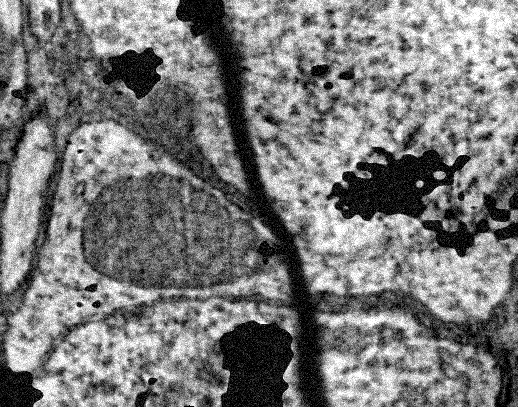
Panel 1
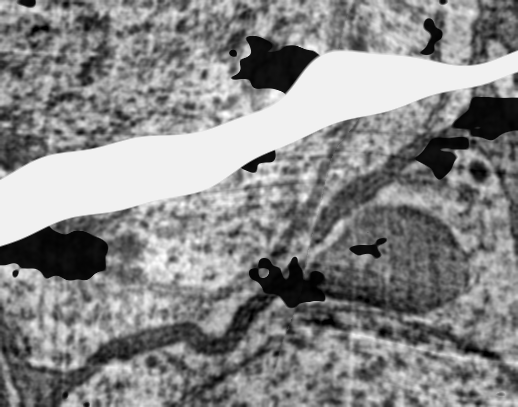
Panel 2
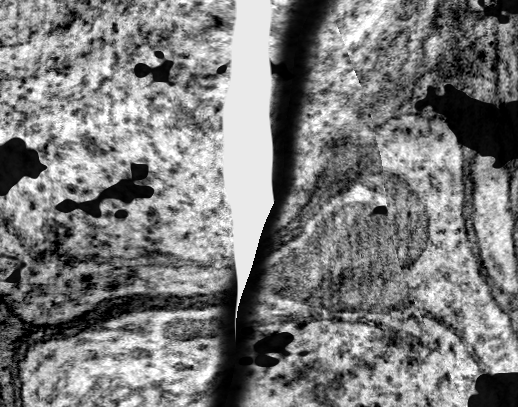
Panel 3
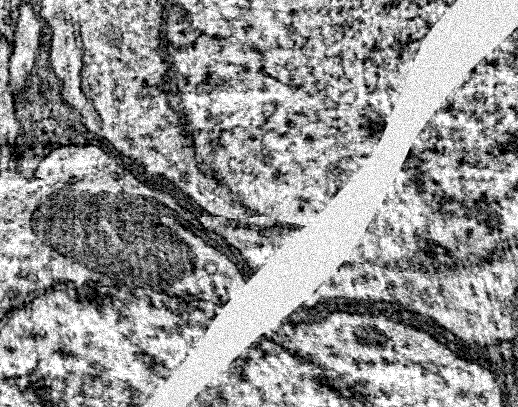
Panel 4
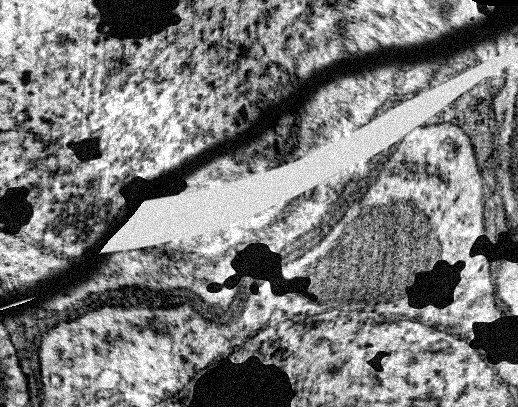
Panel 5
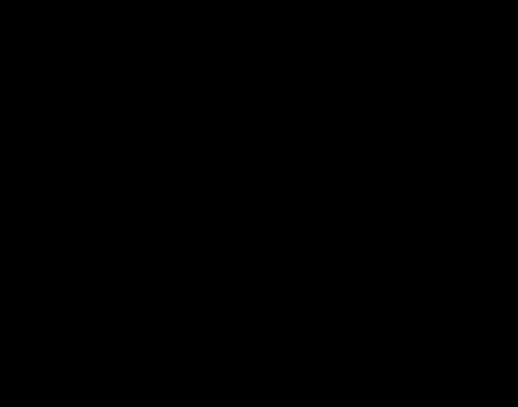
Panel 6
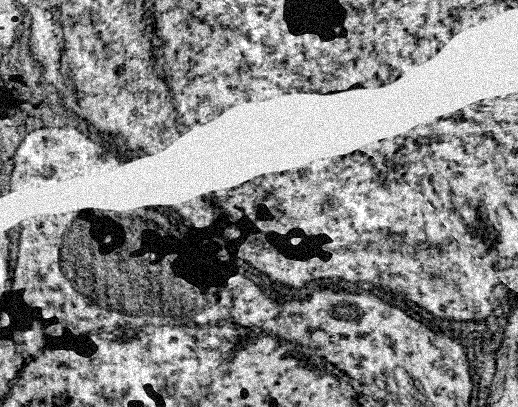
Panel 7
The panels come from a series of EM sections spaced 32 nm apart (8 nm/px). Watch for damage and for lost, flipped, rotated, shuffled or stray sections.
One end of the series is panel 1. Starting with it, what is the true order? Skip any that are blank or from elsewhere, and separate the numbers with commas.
1, 3, 7, 4, 5, 2

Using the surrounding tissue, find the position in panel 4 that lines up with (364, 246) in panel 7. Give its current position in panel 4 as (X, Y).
(407, 260)

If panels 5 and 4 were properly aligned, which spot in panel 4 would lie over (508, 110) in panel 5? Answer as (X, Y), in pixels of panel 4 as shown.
(2, 137)

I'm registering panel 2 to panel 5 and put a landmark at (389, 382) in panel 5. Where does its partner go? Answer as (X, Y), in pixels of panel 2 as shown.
(422, 400)

